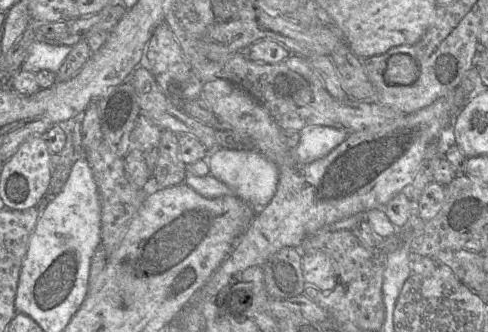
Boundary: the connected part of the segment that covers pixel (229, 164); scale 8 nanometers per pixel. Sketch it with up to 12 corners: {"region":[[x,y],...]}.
{"region":[[255,149],[208,152],[209,174],[254,210],[276,192],[278,168]]}

